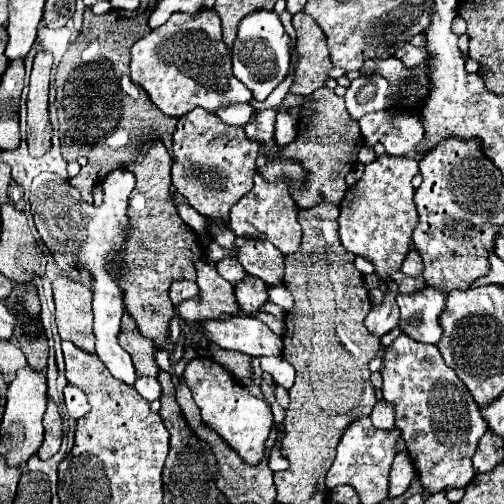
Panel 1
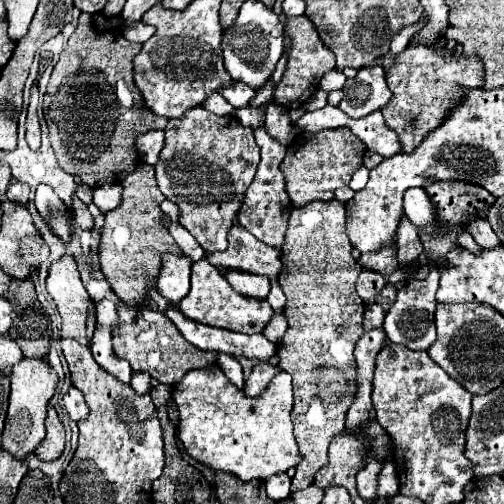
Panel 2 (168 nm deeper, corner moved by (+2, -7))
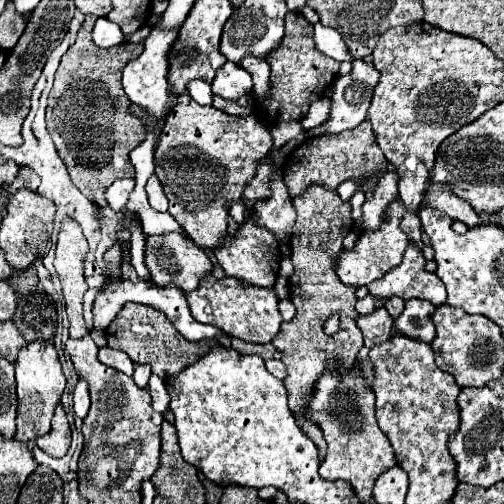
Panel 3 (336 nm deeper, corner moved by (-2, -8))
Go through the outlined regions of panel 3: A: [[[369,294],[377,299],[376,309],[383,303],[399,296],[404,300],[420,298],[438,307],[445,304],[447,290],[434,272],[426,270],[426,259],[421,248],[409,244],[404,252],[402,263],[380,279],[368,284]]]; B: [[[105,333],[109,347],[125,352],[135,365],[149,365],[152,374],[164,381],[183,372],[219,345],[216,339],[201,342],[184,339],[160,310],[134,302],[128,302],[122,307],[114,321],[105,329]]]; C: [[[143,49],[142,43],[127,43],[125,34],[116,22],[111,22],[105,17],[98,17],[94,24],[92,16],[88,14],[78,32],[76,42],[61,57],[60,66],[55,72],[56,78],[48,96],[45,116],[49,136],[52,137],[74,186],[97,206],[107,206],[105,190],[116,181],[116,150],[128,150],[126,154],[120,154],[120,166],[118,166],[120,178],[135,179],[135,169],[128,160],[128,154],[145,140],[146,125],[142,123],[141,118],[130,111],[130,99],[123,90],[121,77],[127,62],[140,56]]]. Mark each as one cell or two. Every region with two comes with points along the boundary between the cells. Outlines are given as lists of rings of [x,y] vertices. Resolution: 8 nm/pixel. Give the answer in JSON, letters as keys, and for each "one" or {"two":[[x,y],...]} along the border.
{"A":"one","B":"one","C":{"two":[[94,24],[90,32],[91,40],[99,47],[107,48],[111,45],[125,42]]}}

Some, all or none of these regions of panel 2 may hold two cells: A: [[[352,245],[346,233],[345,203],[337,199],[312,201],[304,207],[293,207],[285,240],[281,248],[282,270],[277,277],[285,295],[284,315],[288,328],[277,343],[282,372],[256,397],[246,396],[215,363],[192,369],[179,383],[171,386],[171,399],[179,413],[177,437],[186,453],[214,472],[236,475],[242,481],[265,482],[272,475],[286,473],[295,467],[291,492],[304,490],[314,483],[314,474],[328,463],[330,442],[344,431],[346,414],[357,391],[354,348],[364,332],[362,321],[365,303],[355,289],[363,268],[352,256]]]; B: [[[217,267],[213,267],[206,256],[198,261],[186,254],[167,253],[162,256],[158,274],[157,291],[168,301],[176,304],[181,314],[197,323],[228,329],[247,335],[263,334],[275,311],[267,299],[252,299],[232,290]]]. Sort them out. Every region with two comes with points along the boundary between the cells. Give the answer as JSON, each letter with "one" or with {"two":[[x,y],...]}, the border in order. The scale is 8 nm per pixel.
{"A":{"two":[[282,370],[290,376],[292,385],[290,420],[293,437],[301,456],[295,467]]},"B":{"two":[[195,262],[190,268],[189,290],[177,305]]}}

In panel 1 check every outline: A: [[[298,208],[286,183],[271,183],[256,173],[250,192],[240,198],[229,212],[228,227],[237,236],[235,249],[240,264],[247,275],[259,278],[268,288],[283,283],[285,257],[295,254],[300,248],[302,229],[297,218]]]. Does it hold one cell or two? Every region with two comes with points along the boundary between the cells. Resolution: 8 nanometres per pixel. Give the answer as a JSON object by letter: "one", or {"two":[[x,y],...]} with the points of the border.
{"A":{"two":[[236,237],[267,239],[284,257]]}}

